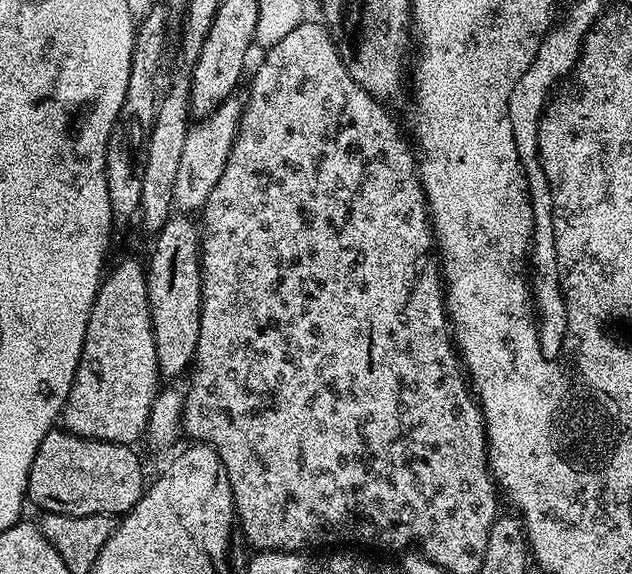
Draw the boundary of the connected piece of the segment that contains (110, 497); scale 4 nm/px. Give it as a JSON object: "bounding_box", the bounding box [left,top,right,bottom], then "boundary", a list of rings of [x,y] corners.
{"bounding_box":[27,430,146,517],"boundary":[[[53,430],[42,438],[28,471],[27,499],[40,507],[41,513],[53,512],[63,516],[111,516],[123,517],[146,491],[144,468],[133,449],[126,444],[114,444],[110,440],[87,440],[67,430]]]}

